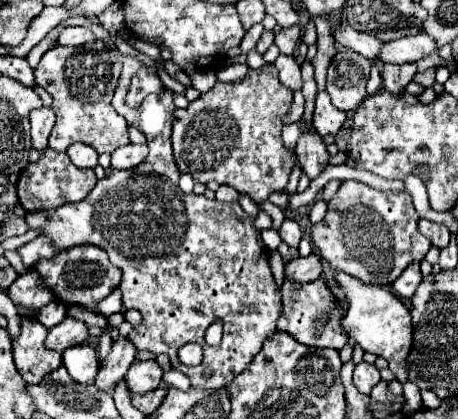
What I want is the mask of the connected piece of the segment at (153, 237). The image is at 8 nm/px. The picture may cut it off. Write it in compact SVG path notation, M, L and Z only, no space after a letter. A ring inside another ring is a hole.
M124 55L122 75L114 91L112 107L126 121L130 121L130 125L146 133L148 147L150 147L148 157L140 163L140 167L132 167L126 173L116 173L116 169L112 169L106 177L96 181L90 195L80 203L66 203L58 209L28 213L26 225L28 229L36 229L42 235L46 235L56 251L64 251L78 245L96 245L106 249L110 261L122 269L120 291L126 309L138 309L144 317L142 323L134 327L132 333L128 335L134 347L152 351L156 355L166 353L170 357L172 367L188 375L194 387L218 389L222 385L228 385L238 373L242 373L242 369L246 369L252 363L262 343L276 331L276 321L282 313L282 299L268 265L268 255L260 245L260 229L254 227L256 217L248 215L238 201L232 203L210 201L204 195L184 193L178 187L180 171L174 163L172 143L170 143L174 109L176 109L174 91L164 89L162 93L152 93L142 101L140 107L128 107L126 101L122 101L130 89L132 77L140 67L142 67L140 59L136 59L134 55ZM214 319L224 321L224 337L218 347L208 347L204 341L204 331ZM190 341L202 345L204 349L204 359L196 367L182 365L176 355L178 347ZM206 371L210 371L210 377L204 377Z

